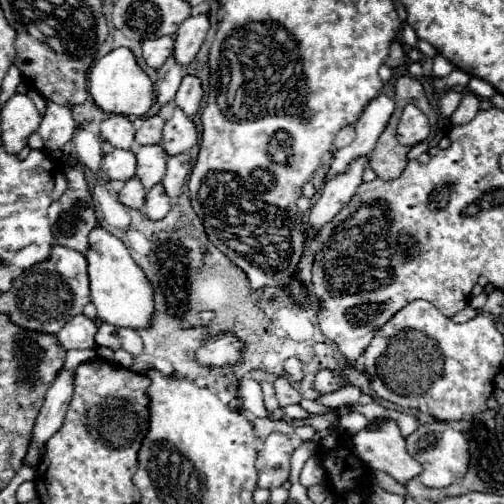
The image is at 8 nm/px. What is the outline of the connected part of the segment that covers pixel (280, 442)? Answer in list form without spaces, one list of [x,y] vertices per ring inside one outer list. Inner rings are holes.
[[[271,433],[259,451],[257,471],[259,471],[259,489],[273,489],[283,485],[289,479],[289,459],[293,453],[293,443],[283,433]]]

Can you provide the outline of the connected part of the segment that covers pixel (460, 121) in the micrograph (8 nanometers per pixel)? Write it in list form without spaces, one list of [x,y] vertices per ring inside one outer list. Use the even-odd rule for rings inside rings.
[[[465,95],[461,105],[453,113],[453,117],[449,119],[449,123],[451,125],[465,125],[465,123],[469,123],[475,117],[477,111],[479,111],[479,99],[475,95]]]

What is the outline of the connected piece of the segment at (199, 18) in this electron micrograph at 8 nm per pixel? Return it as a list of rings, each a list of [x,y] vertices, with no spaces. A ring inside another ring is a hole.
[[[195,15],[189,17],[185,23],[181,23],[179,31],[175,33],[175,51],[173,57],[179,65],[189,65],[199,47],[203,45],[209,31],[209,17],[207,15]]]

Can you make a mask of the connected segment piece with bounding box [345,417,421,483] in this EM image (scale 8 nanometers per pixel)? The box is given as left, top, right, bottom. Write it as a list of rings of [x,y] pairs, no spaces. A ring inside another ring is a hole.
[[[375,417],[369,421],[367,427],[363,427],[361,431],[353,433],[353,435],[345,435],[345,441],[349,441],[351,451],[365,463],[365,467],[371,469],[381,469],[387,475],[391,475],[395,481],[405,483],[411,477],[421,473],[421,465],[405,451],[405,439],[399,431],[399,425],[395,419],[391,417]]]

